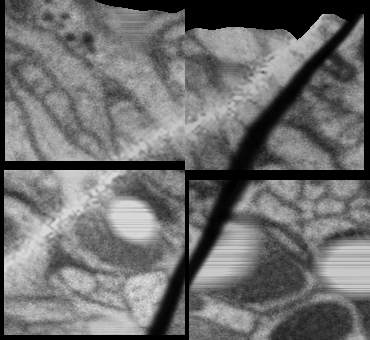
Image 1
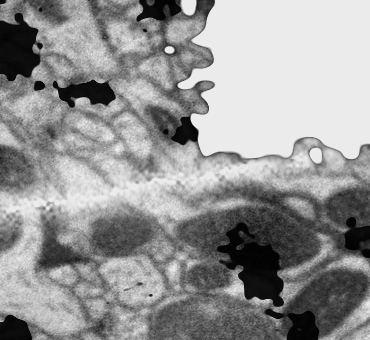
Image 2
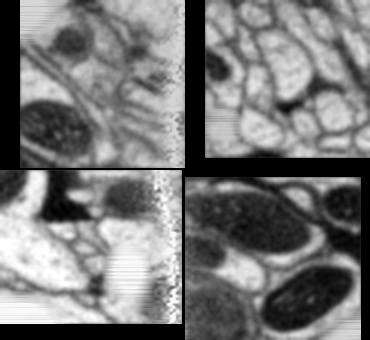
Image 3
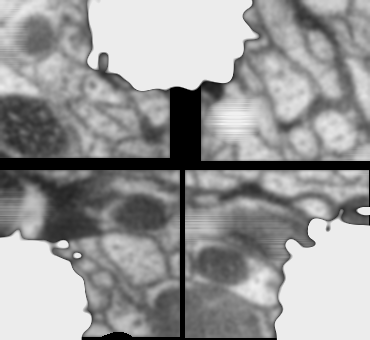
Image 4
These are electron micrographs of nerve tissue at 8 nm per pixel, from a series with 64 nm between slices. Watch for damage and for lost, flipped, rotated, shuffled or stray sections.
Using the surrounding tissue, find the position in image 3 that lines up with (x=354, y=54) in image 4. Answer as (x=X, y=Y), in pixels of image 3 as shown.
(x=355, y=33)

